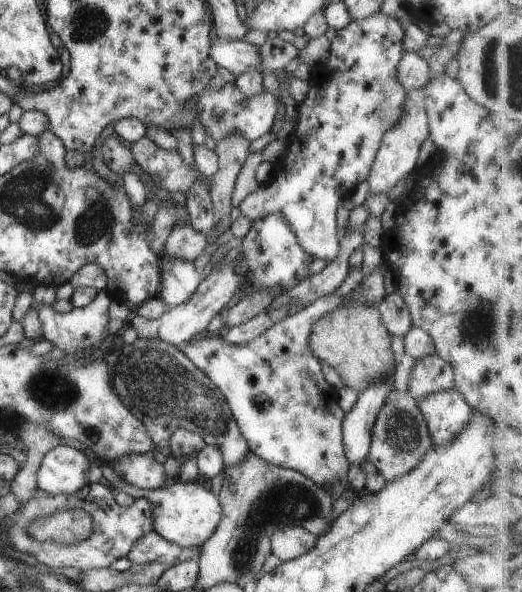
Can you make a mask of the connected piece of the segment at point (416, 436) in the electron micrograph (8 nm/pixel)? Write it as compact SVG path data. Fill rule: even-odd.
M392 388L385 398L385 404L379 410L373 427L368 458L385 480L395 480L413 470L434 446L425 415L418 406L417 399L411 396L409 391L407 394L399 394Z

